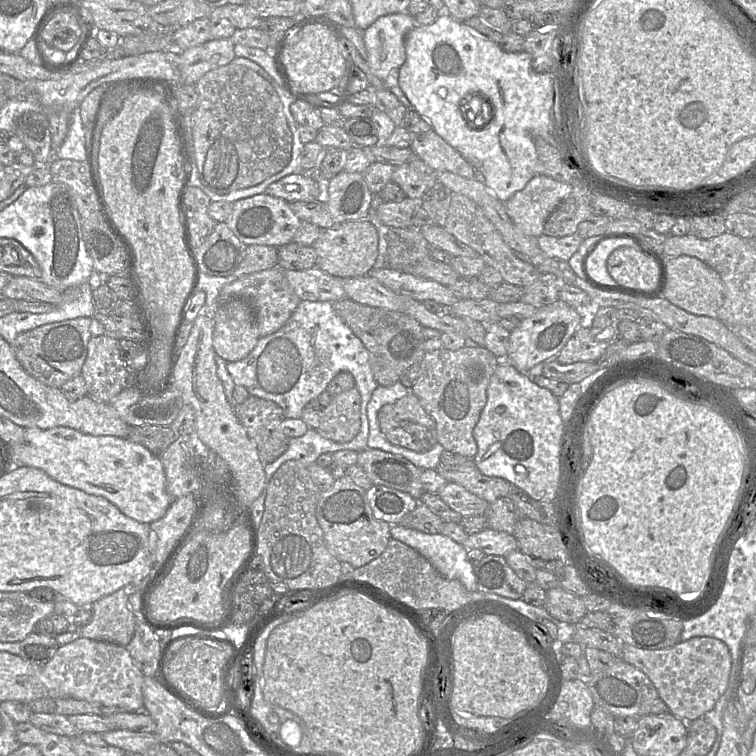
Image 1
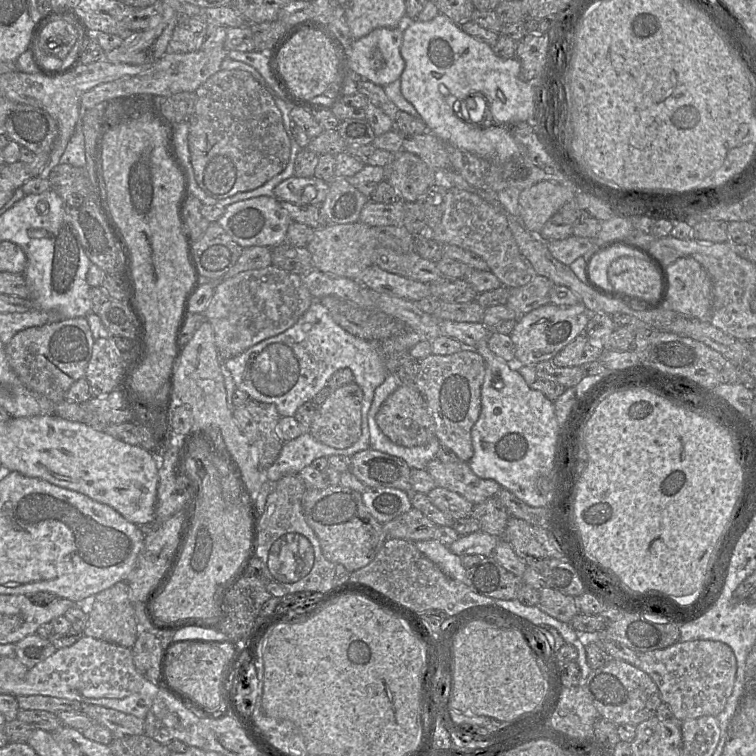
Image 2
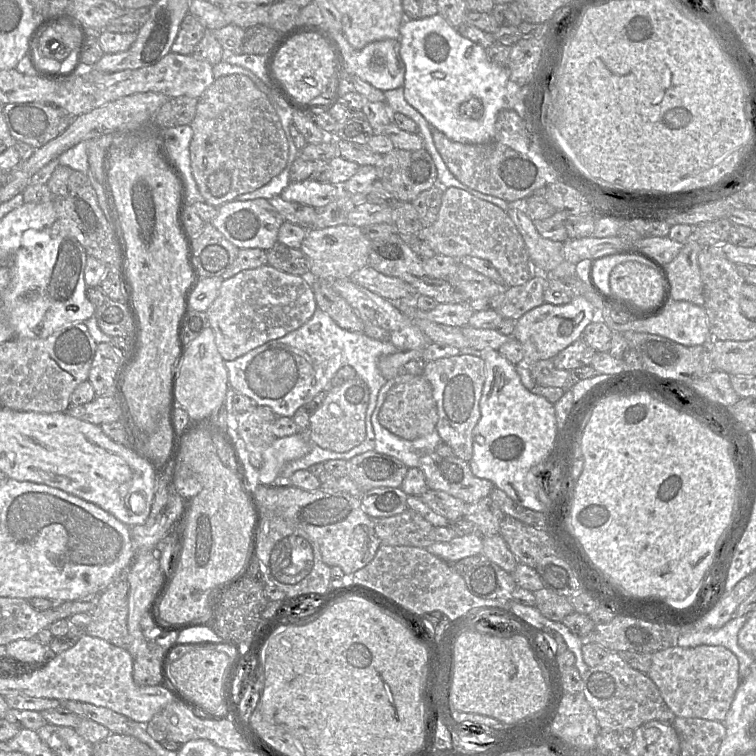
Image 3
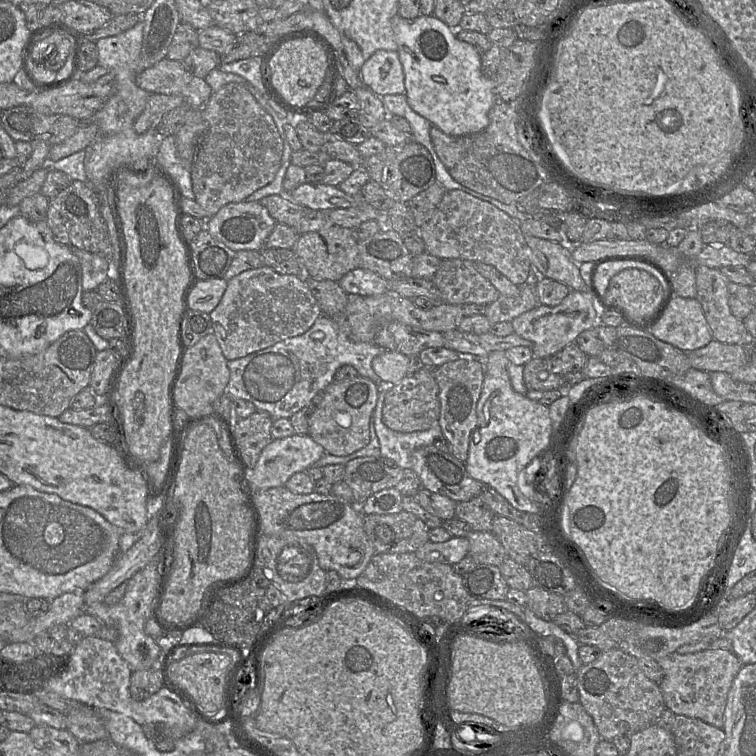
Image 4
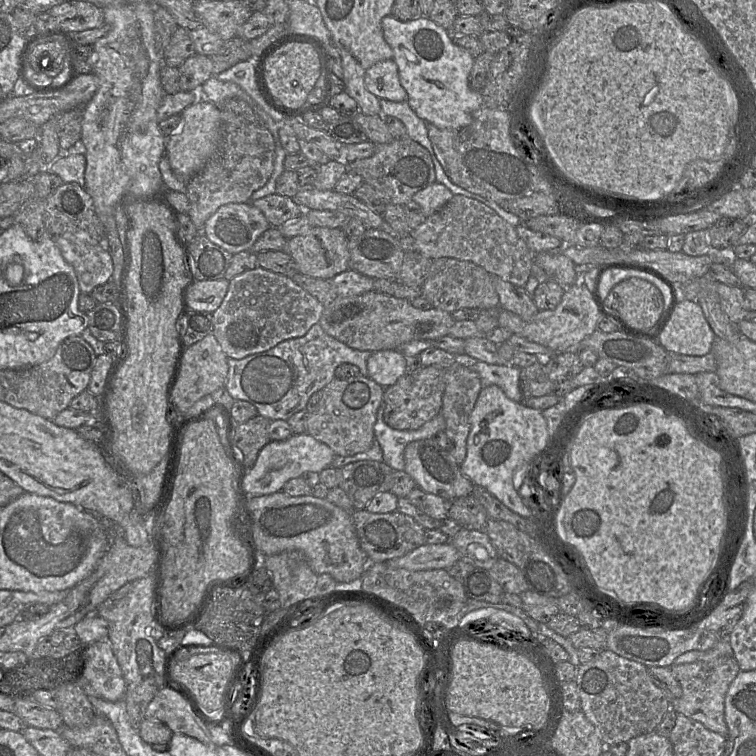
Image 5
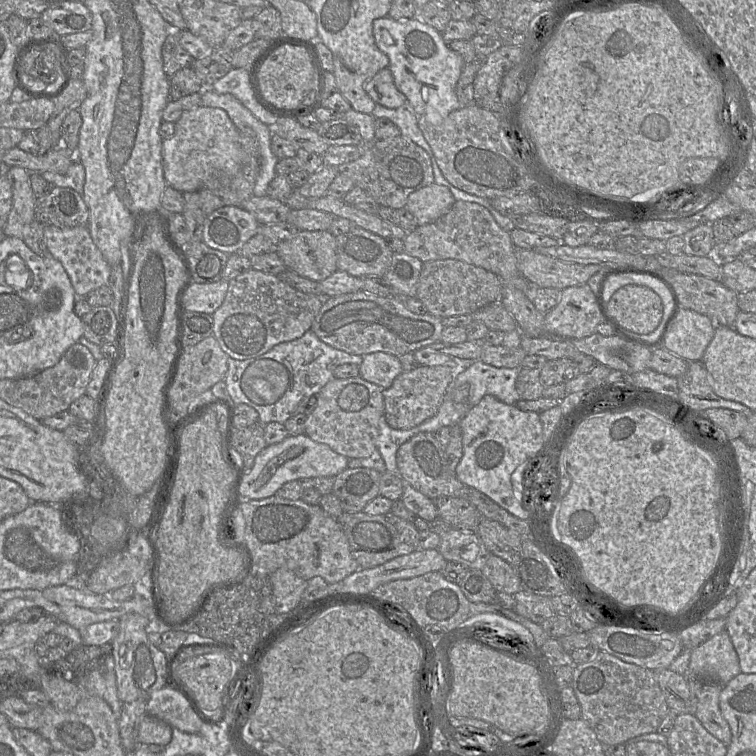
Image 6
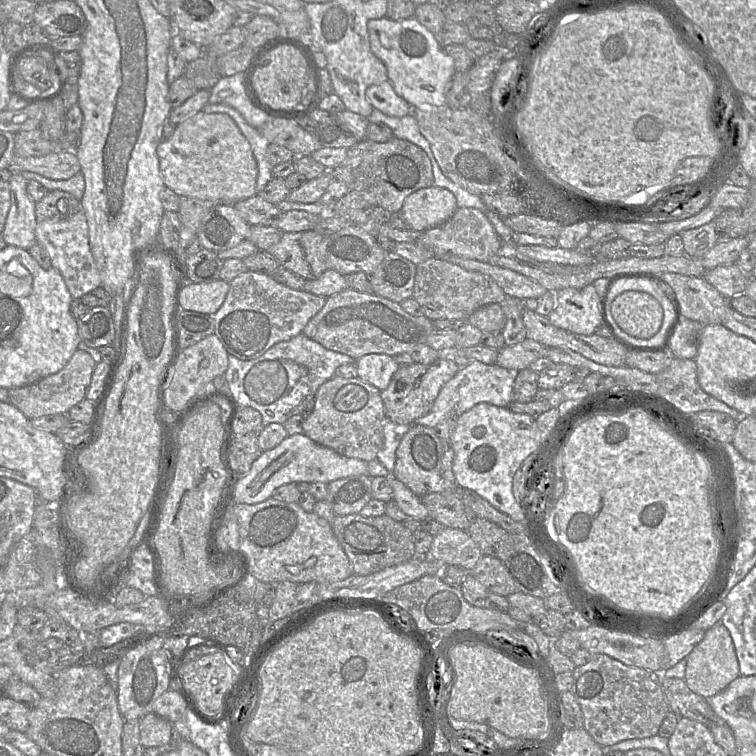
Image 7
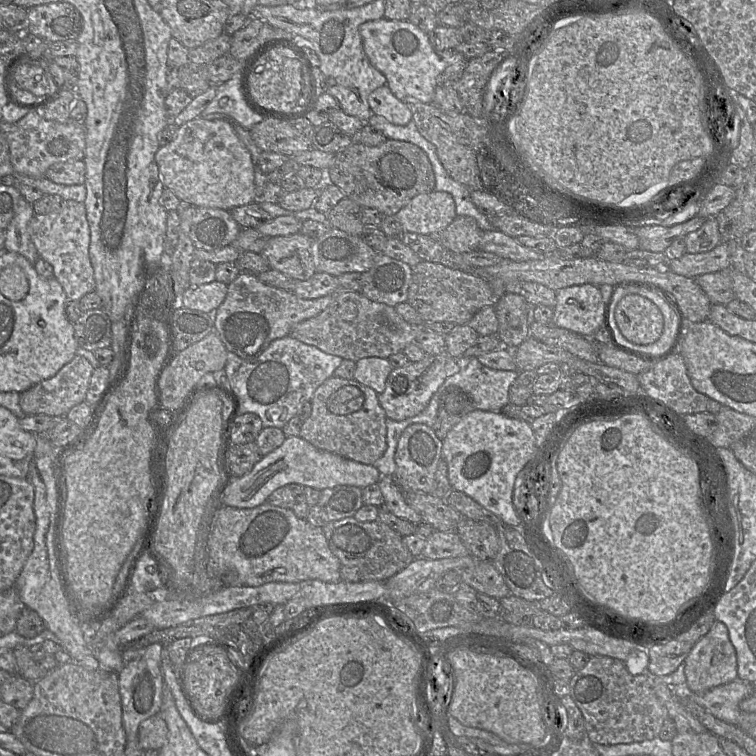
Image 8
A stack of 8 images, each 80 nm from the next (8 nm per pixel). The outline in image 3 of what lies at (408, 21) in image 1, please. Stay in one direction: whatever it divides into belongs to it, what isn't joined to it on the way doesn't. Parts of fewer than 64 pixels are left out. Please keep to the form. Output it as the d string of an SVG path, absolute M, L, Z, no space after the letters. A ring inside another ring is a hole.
M321 25L338 47L343 61L344 72L351 76L357 76L368 82L373 87L385 92L397 88L403 88L405 79L405 65L400 57L400 41L397 39L385 39L367 44L362 49L353 48L342 31L329 31Z

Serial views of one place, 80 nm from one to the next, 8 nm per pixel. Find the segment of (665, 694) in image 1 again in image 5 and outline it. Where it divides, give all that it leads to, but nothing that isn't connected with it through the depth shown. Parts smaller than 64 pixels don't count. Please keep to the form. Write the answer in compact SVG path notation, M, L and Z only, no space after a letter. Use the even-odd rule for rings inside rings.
M734 655L710 661L697 660L693 663L672 665L671 670L682 688L681 697L671 702L671 709L727 738L728 727L724 717L724 701L729 685L740 672Z

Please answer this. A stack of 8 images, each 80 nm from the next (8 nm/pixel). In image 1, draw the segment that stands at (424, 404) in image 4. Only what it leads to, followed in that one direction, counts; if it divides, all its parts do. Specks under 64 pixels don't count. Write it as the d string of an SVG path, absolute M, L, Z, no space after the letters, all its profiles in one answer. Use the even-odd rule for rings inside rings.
M412 392L394 403L383 405L378 411L378 421L381 432L393 445L423 452L429 450L438 442L435 421Z

